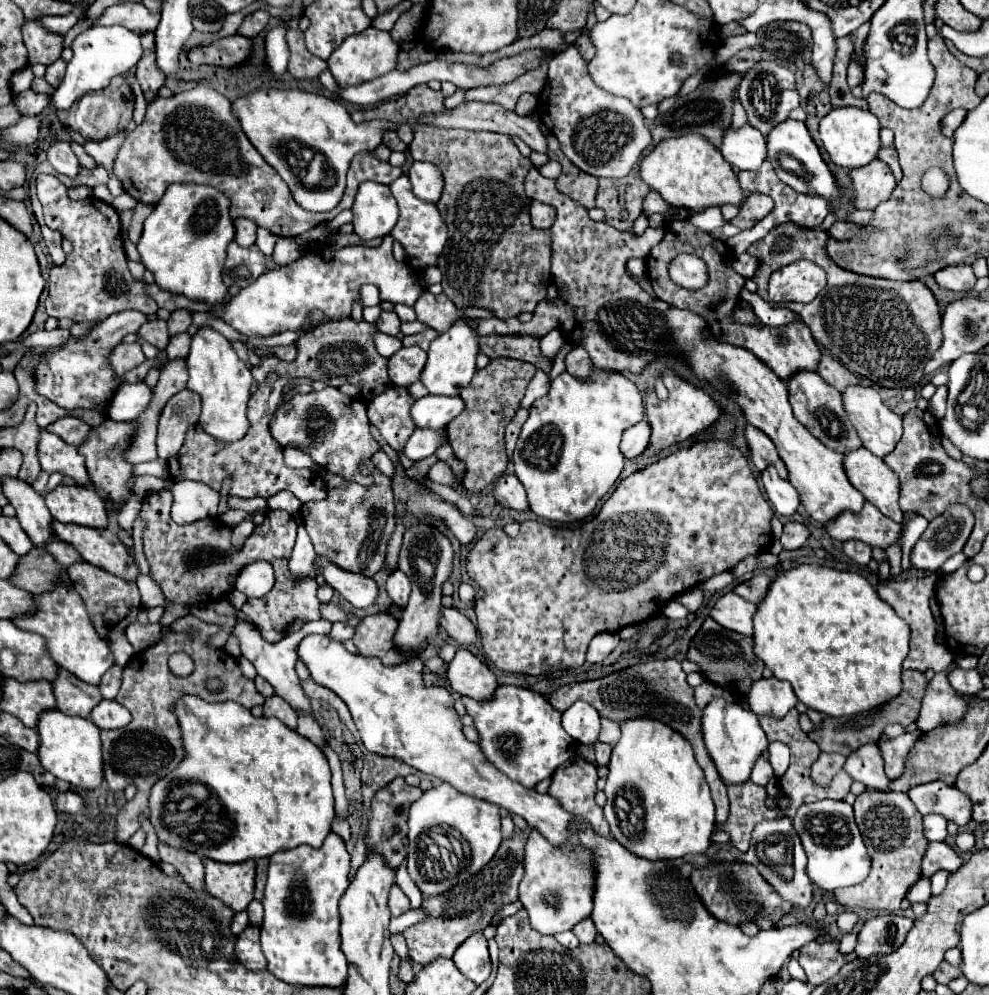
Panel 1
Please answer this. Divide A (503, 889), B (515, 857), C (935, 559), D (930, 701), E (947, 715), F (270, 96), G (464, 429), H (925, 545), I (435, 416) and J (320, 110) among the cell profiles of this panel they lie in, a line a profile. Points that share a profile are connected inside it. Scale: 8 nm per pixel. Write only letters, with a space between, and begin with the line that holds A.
A B
C H
D E
F J
G
I

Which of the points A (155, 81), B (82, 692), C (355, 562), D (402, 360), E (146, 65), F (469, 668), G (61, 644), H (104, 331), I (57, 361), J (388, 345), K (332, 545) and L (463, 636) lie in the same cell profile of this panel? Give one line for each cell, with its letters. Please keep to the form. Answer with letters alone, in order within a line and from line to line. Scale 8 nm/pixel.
A E
B
C K
D
F
G
H I
J
L

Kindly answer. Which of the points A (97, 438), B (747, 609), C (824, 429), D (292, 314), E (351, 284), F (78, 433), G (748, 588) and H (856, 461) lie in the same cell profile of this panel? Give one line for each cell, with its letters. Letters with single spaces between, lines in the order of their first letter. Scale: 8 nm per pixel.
A
B
C
D E
F
G
H

